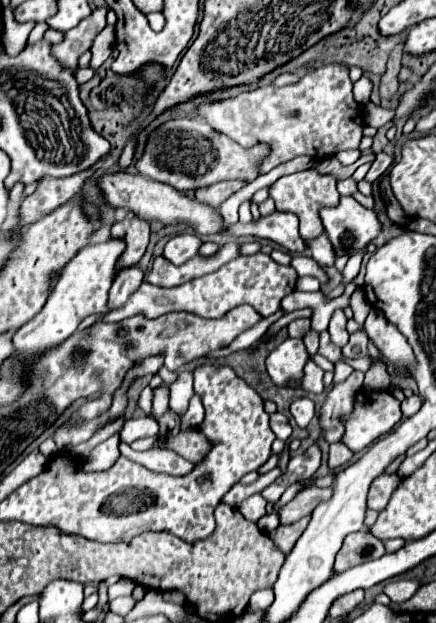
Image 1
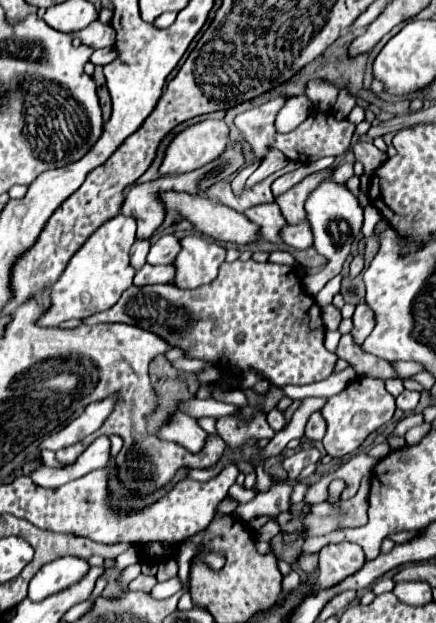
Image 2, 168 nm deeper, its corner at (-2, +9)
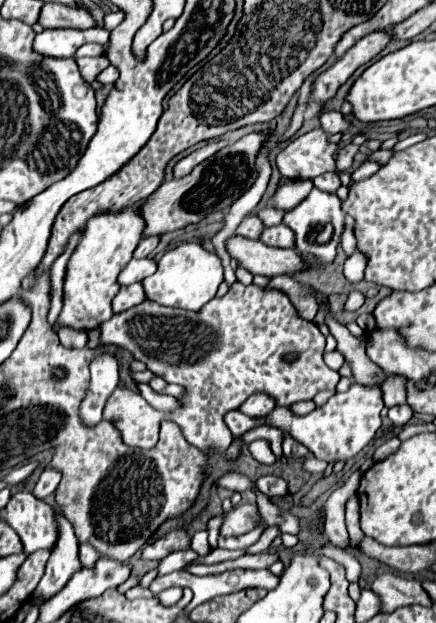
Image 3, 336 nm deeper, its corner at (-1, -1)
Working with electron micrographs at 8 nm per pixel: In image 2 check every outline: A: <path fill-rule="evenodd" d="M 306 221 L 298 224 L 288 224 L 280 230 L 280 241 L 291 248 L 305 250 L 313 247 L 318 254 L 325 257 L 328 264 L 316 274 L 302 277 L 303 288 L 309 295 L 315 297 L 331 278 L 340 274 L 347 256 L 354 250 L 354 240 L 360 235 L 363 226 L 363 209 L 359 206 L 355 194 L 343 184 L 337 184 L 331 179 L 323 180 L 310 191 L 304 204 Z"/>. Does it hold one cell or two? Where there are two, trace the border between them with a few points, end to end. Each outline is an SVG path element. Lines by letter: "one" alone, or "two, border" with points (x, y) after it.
A: two, border (306, 220), (309, 232), (312, 235), (313, 246)

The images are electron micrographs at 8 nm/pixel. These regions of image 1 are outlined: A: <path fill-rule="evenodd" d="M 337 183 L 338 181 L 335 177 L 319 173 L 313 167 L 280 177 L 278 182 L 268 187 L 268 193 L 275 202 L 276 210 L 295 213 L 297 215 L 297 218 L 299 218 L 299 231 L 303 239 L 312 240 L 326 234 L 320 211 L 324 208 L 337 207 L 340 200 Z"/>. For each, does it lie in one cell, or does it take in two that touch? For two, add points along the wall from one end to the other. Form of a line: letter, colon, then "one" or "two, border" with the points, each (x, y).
A: one

